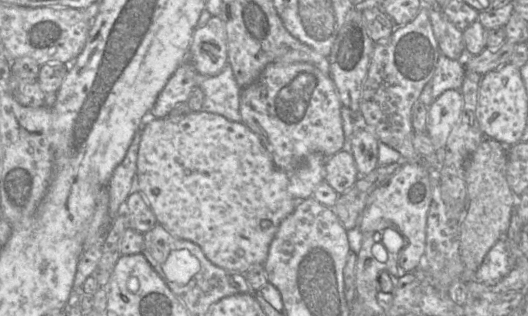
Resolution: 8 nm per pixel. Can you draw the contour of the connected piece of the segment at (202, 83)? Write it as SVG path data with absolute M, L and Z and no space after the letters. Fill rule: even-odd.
M229 62L215 76L196 74L196 86L204 92L201 111L221 115L233 122L241 122L240 93L233 69Z

